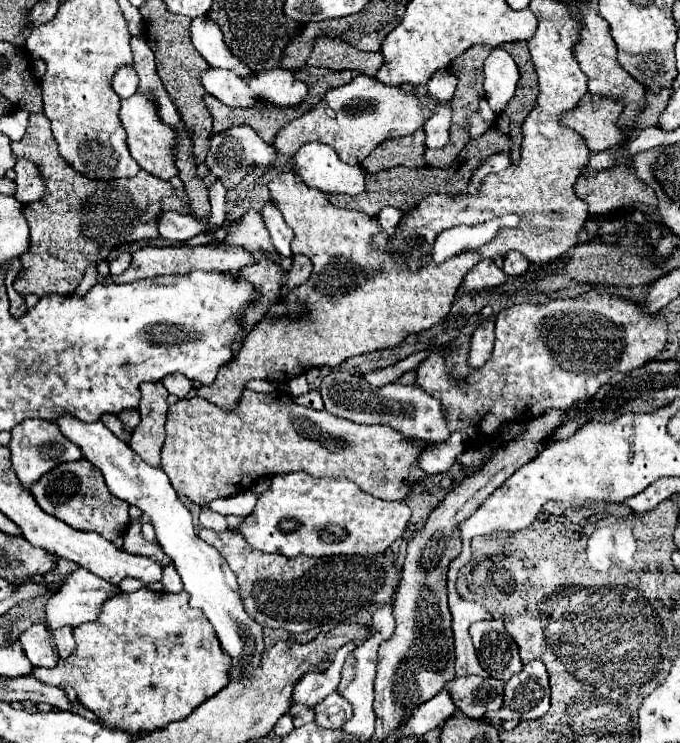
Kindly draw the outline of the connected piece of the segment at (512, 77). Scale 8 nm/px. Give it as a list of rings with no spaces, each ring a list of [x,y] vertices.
[[[502,47],[492,49],[488,59],[484,61],[484,91],[488,105],[494,113],[502,113],[508,99],[516,91],[518,83],[518,69],[514,65],[514,59],[506,55]]]

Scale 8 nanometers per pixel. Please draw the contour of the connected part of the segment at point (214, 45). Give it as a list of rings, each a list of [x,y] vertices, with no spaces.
[[[196,17],[192,21],[190,31],[192,31],[194,47],[198,49],[198,53],[206,59],[206,63],[210,67],[230,69],[230,71],[238,73],[240,77],[252,75],[250,69],[246,69],[246,65],[242,65],[242,61],[236,61],[236,57],[230,53],[230,49],[226,49],[224,39],[222,39],[222,31],[210,19]]]

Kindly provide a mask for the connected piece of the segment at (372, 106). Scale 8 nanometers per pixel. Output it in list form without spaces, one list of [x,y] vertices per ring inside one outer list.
[[[358,75],[350,83],[330,89],[318,105],[284,125],[276,133],[272,145],[280,155],[292,157],[304,143],[320,141],[330,145],[344,163],[360,165],[362,159],[382,141],[404,137],[424,127],[426,109],[434,109],[434,105],[438,103],[432,97],[424,97],[420,103],[418,97],[406,97],[400,87],[388,87],[374,77]]]

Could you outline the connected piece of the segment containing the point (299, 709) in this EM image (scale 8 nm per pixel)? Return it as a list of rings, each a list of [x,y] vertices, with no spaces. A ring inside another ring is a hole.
[[[292,705],[290,715],[294,719],[294,727],[302,727],[302,725],[314,721],[314,709],[306,707],[306,705]]]

